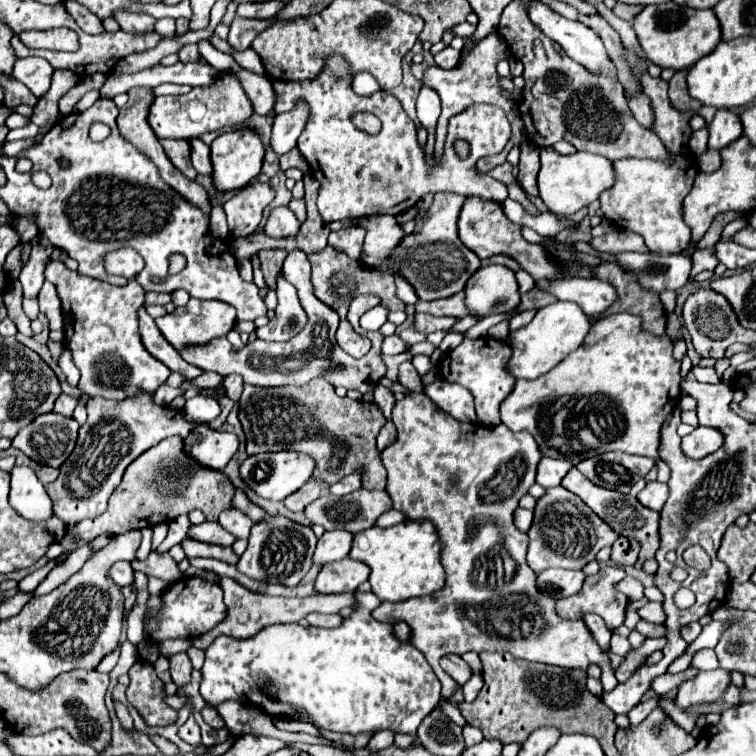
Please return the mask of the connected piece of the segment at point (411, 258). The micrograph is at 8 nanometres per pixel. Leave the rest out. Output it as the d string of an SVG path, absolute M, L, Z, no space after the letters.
M435 193L429 213L417 223L417 231L407 235L395 249L395 263L383 267L393 273L399 271L415 287L419 299L423 301L443 299L463 291L469 277L481 267L481 259L473 251L465 249L457 237L457 217L465 199L467 197L459 193Z

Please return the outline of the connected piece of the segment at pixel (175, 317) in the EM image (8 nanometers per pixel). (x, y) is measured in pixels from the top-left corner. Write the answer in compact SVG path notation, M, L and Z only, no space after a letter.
M191 299L185 307L177 307L175 313L165 315L155 319L159 331L163 333L163 337L175 345L177 349L185 347L185 345L201 345L201 343L209 343L215 337L223 337L227 335L233 325L235 325L235 309L223 301L201 301L201 299Z

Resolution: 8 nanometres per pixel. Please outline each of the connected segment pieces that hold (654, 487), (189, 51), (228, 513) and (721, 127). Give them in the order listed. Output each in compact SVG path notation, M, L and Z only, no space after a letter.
M659 481L647 483L647 487L637 495L641 505L645 505L645 507L649 507L653 511L661 511L667 497L669 497L669 489L667 489L665 483L659 483Z
M185 45L183 49L179 50L177 55L179 61L183 63L188 63L188 62L197 63L197 61L199 61L199 57L201 57L201 53L199 53L197 45Z
M229 507L219 515L219 523L223 529L227 529L229 533L233 533L237 539L247 539L249 537L249 529L253 525L253 521L239 509Z
M719 109L715 119L709 123L709 149L723 149L741 137L741 119L729 109Z

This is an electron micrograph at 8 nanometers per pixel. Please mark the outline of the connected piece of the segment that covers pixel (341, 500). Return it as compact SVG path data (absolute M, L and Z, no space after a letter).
M357 489L347 497L321 495L317 501L307 505L305 515L311 523L323 525L327 531L347 529L351 533L359 533L373 527L379 515L391 507L393 505L387 491Z

